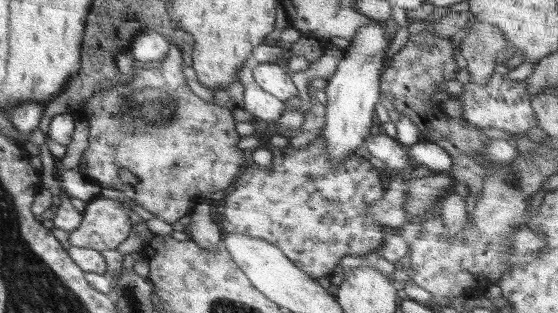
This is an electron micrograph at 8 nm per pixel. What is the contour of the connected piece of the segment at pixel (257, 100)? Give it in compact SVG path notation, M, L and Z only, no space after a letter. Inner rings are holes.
M251 60L245 61L245 65L239 71L243 76L245 74L245 86L247 88L247 104L244 109L250 112L251 115L257 118L262 118L267 122L277 121L282 115L282 106L278 98L275 98L270 92L263 90L255 81L253 77L253 70L258 66ZM251 76L251 78L249 78Z

